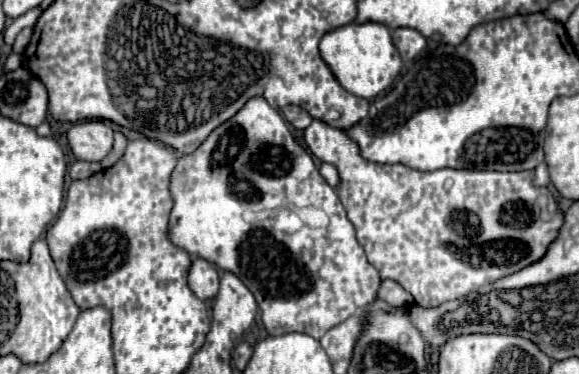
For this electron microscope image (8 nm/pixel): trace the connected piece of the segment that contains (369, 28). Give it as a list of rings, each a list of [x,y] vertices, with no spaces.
[[[365,22],[365,24],[346,24],[337,27],[337,30],[329,31],[325,34],[321,44],[320,56],[329,64],[328,68],[333,70],[336,80],[350,93],[366,100],[375,98],[381,94],[391,82],[399,76],[401,72],[401,56],[397,48],[393,48],[391,32],[387,26],[377,24],[377,22]]]

